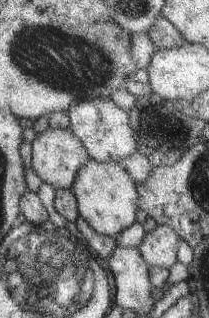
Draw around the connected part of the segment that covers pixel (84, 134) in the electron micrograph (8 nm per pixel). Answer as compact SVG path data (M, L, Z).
M112 98L82 100L69 106L71 130L80 138L90 152L92 159L98 162L118 162L138 151L137 135L128 111L122 110Z

